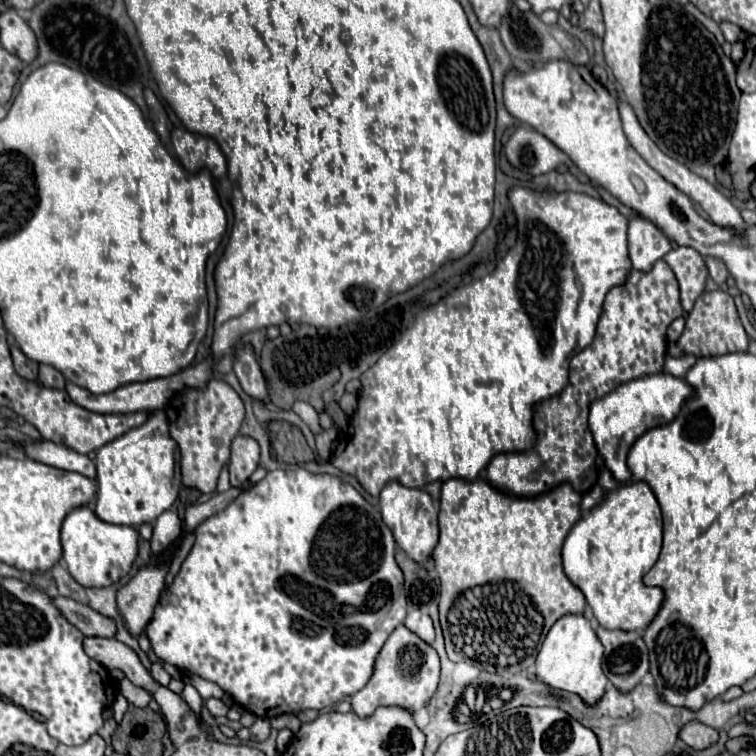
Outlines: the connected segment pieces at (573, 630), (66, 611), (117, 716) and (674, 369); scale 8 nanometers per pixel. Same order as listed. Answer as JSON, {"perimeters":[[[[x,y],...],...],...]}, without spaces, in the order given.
{"perimeters":[[[[574,614],[562,616],[562,620],[558,620],[550,628],[550,632],[538,652],[536,676],[546,686],[560,688],[560,690],[580,696],[582,702],[592,708],[602,700],[606,686],[608,686],[608,678],[602,672],[602,654],[604,654],[602,642],[598,640],[596,632],[592,630],[586,616],[574,616]]],[[[54,598],[54,606],[62,612],[62,616],[76,626],[84,636],[104,636],[112,638],[116,632],[114,620],[94,612],[90,606],[84,606],[72,598]]],[[[118,694],[116,700],[114,700],[114,704],[111,705],[114,714],[113,717],[117,724],[121,722],[124,712],[126,712],[126,708],[128,708],[128,700],[126,700],[122,694]]],[[[682,354],[682,356],[666,356],[666,362],[664,362],[664,372],[666,374],[672,374],[672,376],[684,376],[692,366],[696,364],[696,358],[692,354]]]]}

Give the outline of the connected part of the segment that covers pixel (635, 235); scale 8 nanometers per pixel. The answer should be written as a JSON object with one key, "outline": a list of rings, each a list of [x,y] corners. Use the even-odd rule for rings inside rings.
{"outline":[[[642,216],[630,218],[628,250],[634,270],[650,272],[654,262],[658,262],[670,248],[670,240],[650,220]]]}

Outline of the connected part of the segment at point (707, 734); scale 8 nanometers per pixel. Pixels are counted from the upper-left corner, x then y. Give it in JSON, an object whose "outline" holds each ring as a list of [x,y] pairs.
{"outline":[[[690,722],[682,728],[680,732],[680,740],[690,746],[692,750],[706,750],[710,748],[712,744],[718,742],[718,730],[710,728],[710,726],[704,726],[700,722]]]}

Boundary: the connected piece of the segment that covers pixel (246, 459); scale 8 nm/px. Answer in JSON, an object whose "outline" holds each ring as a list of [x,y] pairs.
{"outline":[[[238,434],[232,440],[232,454],[230,454],[230,462],[228,462],[230,484],[232,486],[246,484],[250,474],[258,468],[258,460],[260,460],[258,442],[248,436]]]}

